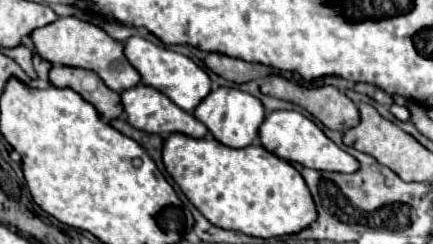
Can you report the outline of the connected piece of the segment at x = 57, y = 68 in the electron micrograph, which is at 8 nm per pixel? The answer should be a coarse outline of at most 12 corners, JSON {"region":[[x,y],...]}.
{"region":[[54,64],[50,82],[72,88],[110,122],[124,108],[92,70]]}

